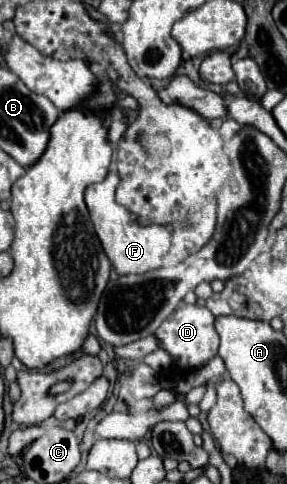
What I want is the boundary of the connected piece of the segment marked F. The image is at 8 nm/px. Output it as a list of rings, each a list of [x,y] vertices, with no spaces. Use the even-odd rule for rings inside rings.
[[[109,171],[103,181],[93,183],[85,189],[85,203],[89,207],[95,233],[101,239],[103,251],[119,275],[153,271],[161,265],[165,253],[171,247],[171,233],[163,225],[137,225],[137,215],[133,215],[127,207],[115,201],[117,185],[119,185],[119,173]]]

